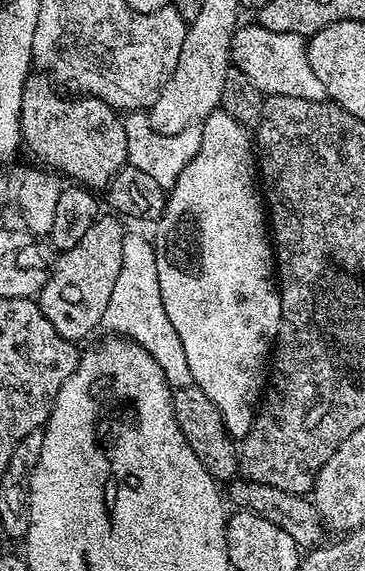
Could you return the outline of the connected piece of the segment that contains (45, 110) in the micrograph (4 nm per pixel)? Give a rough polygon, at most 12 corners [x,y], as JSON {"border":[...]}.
{"border":[[23,83],[19,123],[44,167],[106,188],[128,165],[100,98]]}

